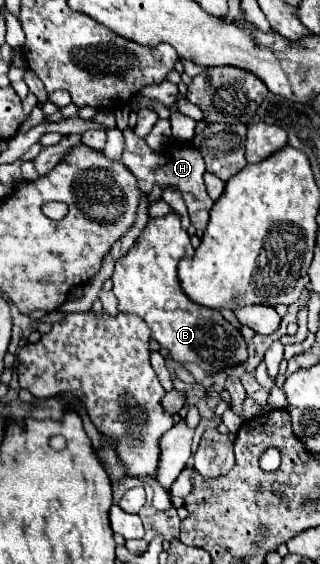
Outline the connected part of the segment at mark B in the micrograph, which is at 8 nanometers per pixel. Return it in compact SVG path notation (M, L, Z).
M169 213L163 219L149 219L137 243L115 263L111 281L117 309L139 315L151 329L151 337L181 365L195 363L213 375L225 367L245 363L249 353L241 331L217 309L197 305L185 297L177 279L177 263L185 255L193 255L193 247L187 231L181 227L179 215Z

